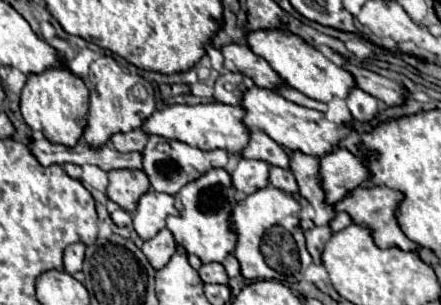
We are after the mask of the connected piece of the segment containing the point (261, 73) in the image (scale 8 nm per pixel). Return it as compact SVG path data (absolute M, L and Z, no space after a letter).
M228 44L222 48L222 54L226 58L226 68L230 72L240 72L248 78L258 88L266 90L276 90L284 80L270 68L270 64L254 54L246 44Z

